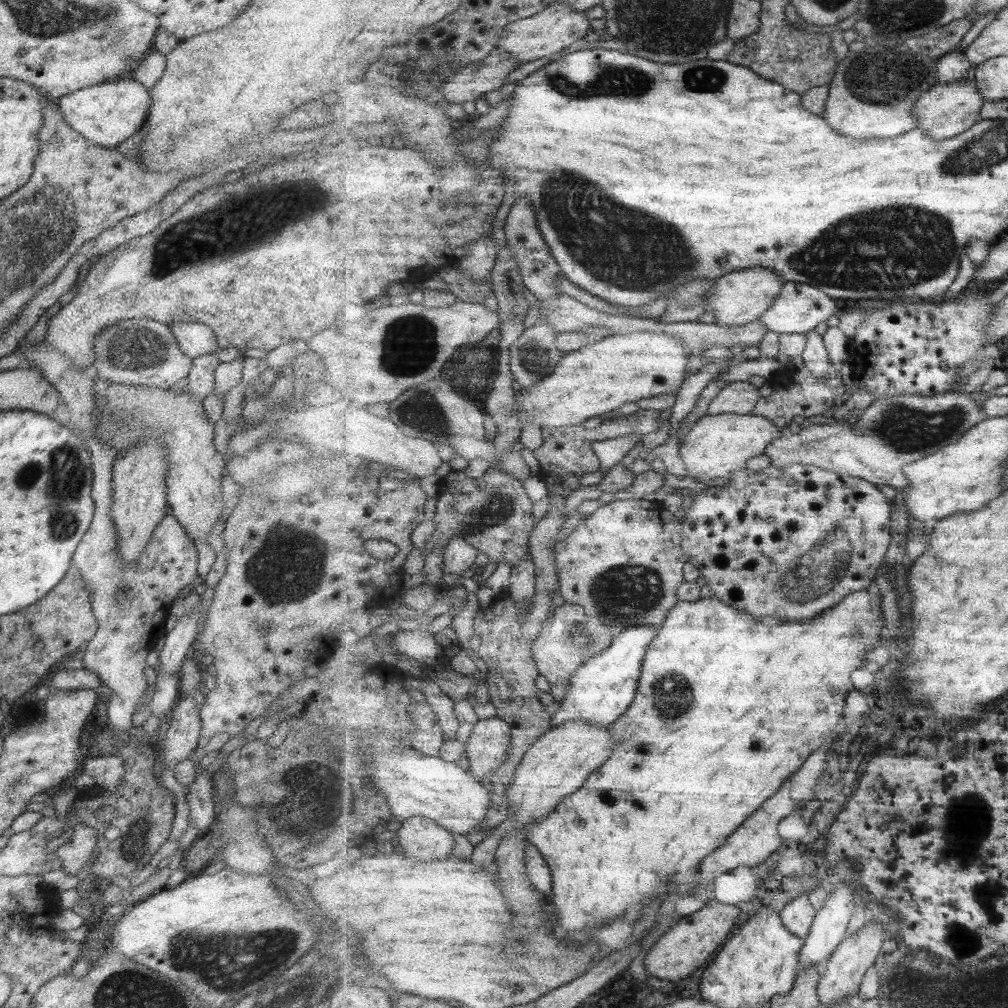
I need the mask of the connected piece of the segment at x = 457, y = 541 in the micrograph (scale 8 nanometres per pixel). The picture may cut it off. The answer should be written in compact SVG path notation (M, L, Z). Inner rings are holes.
M460 535L455 536L447 546L444 573L457 575L468 573L468 570L475 567L480 553L476 545Z

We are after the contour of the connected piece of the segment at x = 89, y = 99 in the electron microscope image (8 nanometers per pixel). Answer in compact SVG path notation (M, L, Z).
M116 78L98 86L76 90L56 101L66 122L83 138L104 148L118 147L145 124L152 98L146 86L133 78Z

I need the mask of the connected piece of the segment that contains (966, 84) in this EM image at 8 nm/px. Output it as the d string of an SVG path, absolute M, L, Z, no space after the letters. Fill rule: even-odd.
M976 80L956 81L950 84L938 84L933 90L924 94L914 107L914 114L918 118L919 127L924 129L934 140L950 140L965 134L975 124L983 121L982 110L986 107L986 98L980 90Z

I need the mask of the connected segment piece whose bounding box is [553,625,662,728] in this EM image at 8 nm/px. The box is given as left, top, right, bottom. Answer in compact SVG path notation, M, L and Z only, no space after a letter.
M636 626L615 637L614 646L591 658L574 675L570 693L561 706L555 707L553 725L559 727L574 719L586 719L595 725L612 726L625 716L638 697L644 662L662 626Z

